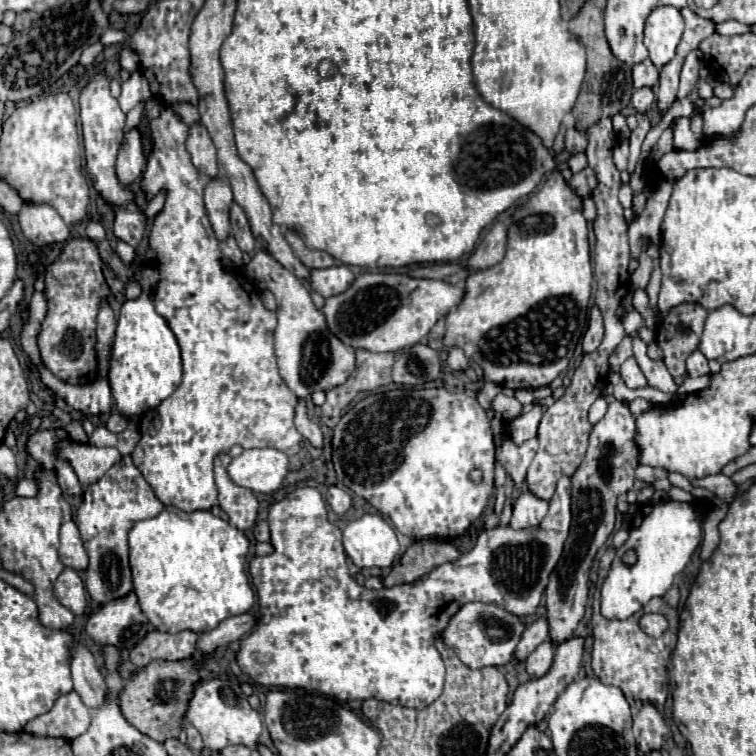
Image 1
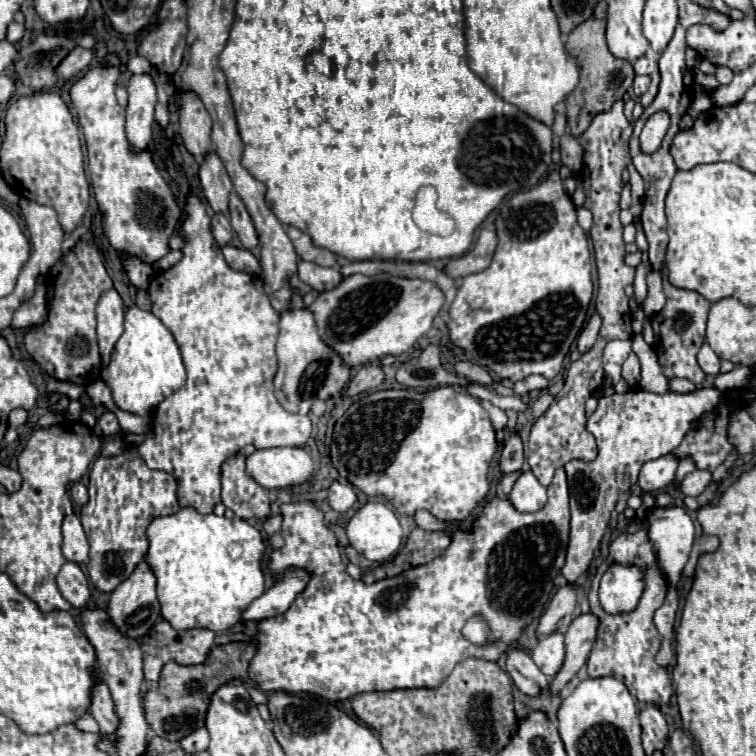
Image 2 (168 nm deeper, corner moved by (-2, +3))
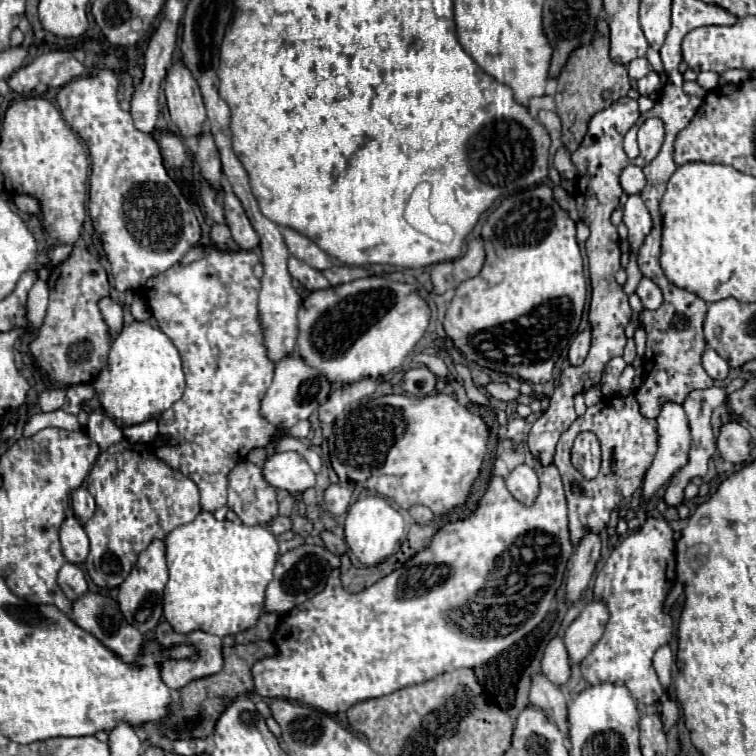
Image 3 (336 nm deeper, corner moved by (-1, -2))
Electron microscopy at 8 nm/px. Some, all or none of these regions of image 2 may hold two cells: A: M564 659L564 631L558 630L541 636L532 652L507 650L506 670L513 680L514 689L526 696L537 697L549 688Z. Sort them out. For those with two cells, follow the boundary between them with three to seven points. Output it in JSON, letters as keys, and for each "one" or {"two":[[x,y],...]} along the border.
{"A":{"two":[[529,652],[528,654],[535,664],[551,679]]}}

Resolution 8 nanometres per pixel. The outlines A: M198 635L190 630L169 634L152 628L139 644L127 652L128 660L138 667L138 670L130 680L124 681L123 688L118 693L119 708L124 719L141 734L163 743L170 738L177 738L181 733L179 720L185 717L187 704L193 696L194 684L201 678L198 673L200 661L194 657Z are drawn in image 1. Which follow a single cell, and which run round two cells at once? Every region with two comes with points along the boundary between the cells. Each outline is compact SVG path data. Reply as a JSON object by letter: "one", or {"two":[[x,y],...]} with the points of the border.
{"A":{"two":[[193,657],[190,656],[186,659],[172,661],[154,659],[138,668]]}}

